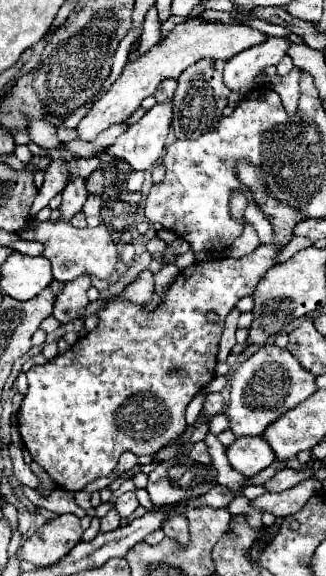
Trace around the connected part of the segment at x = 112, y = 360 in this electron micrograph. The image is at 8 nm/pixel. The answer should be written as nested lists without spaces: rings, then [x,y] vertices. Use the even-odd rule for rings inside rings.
[[[241,159],[235,163],[235,171],[237,179],[253,193],[255,203],[271,221],[275,235],[271,243],[259,245],[253,253],[241,259],[229,257],[193,263],[177,275],[159,307],[153,311],[147,311],[143,305],[131,303],[123,297],[111,297],[97,311],[99,323],[91,333],[81,337],[69,351],[59,353],[49,363],[27,371],[29,391],[17,413],[17,427],[33,461],[49,473],[57,487],[65,491],[81,491],[87,483],[107,477],[115,469],[123,451],[131,451],[135,455],[155,455],[187,429],[185,409],[189,401],[215,377],[215,355],[225,327],[225,317],[241,297],[253,295],[259,279],[267,273],[267,269],[277,265],[279,251],[293,239],[295,225],[305,219],[301,211],[271,195],[265,183],[265,173],[255,163]],[[207,311],[215,311],[221,319],[217,323],[209,323],[205,319]]]

